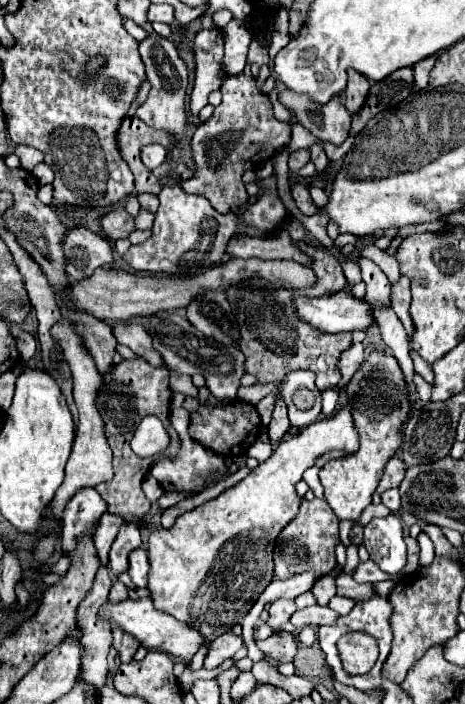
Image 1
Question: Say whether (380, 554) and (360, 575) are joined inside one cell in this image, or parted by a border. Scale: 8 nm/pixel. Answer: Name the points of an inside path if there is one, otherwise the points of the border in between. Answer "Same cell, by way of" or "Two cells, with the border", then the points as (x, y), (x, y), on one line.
Two cells, with the border (370, 559), (375, 564), (377, 564), (377, 566), (379, 566), (379, 568), (381, 568), (383, 572), (386, 572), (391, 576), (397, 577), (397, 579)

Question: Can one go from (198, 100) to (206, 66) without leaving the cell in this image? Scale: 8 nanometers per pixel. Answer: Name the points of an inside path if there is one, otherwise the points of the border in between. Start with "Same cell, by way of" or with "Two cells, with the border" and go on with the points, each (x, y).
Same cell, by way of (201, 83)

